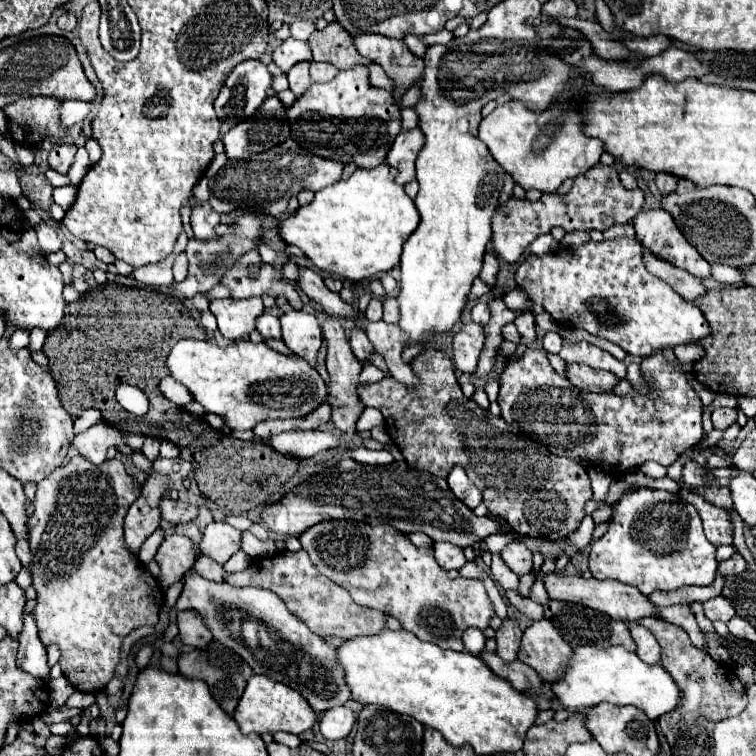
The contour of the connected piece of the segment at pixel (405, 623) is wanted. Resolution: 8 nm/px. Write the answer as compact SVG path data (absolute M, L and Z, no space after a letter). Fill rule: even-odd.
M336 519L336 521L324 521L310 527L298 539L302 543L302 549L310 555L310 561L314 563L314 567L324 577L344 587L358 605L396 617L406 631L414 633L422 641L440 645L442 649L464 651L462 633L468 627L486 629L494 615L494 607L480 579L464 579L464 577L448 579L446 571L436 563L432 547L412 545L406 533L396 531L394 527L366 525L366 523L348 521L348 519Z

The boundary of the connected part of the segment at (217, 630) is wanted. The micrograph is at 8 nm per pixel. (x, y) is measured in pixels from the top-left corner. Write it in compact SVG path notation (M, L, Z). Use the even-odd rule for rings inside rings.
M194 569L186 571L182 593L176 601L176 611L194 609L198 611L208 629L212 631L214 639L222 645L234 649L234 651L246 651L246 661L254 669L254 673L266 675L274 681L280 681L294 691L298 691L316 713L322 713L330 707L344 705L350 699L348 685L344 683L344 669L340 663L336 663L336 647L328 645L324 637L312 633L296 615L292 615L286 607L286 603L272 591L260 589L260 587L232 587L228 583L216 583L208 581L202 575L198 575ZM238 609L246 613L250 619L258 621L258 643L246 645L242 643L242 635L234 635L228 627L226 613Z

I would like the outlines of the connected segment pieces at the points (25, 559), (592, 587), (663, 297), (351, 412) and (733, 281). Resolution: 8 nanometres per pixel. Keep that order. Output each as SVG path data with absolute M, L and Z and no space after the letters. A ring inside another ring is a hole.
M18 539L16 543L16 551L18 551L18 557L22 561L22 565L32 565L32 555L30 555L30 545L26 539Z
M548 573L544 577L544 587L550 595L550 599L560 599L560 601L570 601L570 603L580 603L586 605L590 609L602 611L606 615L610 615L612 619L620 619L620 621L630 621L636 623L642 617L656 617L656 607L650 603L650 599L646 595L642 595L640 591L636 591L636 587L624 585L620 581L598 581L598 579L584 579L580 575L562 575L562 573Z
M636 239L590 241L558 253L528 255L518 267L515 280L554 321L604 337L630 355L648 357L658 349L704 339L710 331L704 315L698 307L692 307L692 301L684 301L668 283L646 271L642 245ZM546 267L550 269L548 273Z
M326 317L322 323L322 333L328 341L328 357L326 357L326 367L330 373L330 383L328 383L328 403L332 409L332 423L348 435L356 433L356 421L360 417L360 413L364 411L364 403L358 399L356 393L356 385L358 385L358 377L362 371L362 363L356 359L356 355L352 355L350 343L346 341L344 329L340 325L340 321L336 317Z
M712 265L712 277L718 283L726 283L726 285L738 285L742 283L742 273L734 267L724 267L724 265Z

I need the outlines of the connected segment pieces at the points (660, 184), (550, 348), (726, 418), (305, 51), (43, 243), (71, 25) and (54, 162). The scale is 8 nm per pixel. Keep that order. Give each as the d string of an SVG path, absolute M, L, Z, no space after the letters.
M658 173L658 175L656 175L656 187L658 187L658 191L660 191L662 195L672 193L672 191L676 189L676 183L678 183L678 179L672 177L672 175L668 175L668 173Z
M546 333L544 335L544 349L548 351L548 353L558 353L560 351L560 347L562 347L562 337L558 335L558 333Z
M720 407L712 413L712 425L714 429L720 429L720 431L726 431L730 425L736 423L736 419L738 419L738 411L730 407Z
M288 37L274 51L274 63L282 69L282 73L288 73L300 61L312 61L312 53L306 41L296 41Z
M40 221L38 227L34 227L36 235L38 235L38 243L40 243L40 253L46 257L48 253L54 253L60 249L60 239L54 231L54 227L50 227L48 223Z
M65 12L57 21L58 27L64 32L73 31L78 24L76 16L71 12Z
M56 143L48 155L48 165L58 173L68 173L70 165L74 163L74 155L76 155L76 145Z

